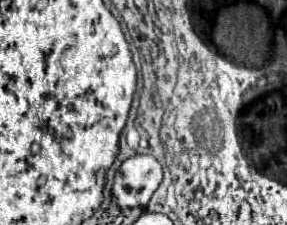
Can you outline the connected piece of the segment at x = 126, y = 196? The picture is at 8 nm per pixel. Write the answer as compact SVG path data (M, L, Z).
M152 155L128 157L114 177L114 199L120 207L146 205L162 181L162 165Z

